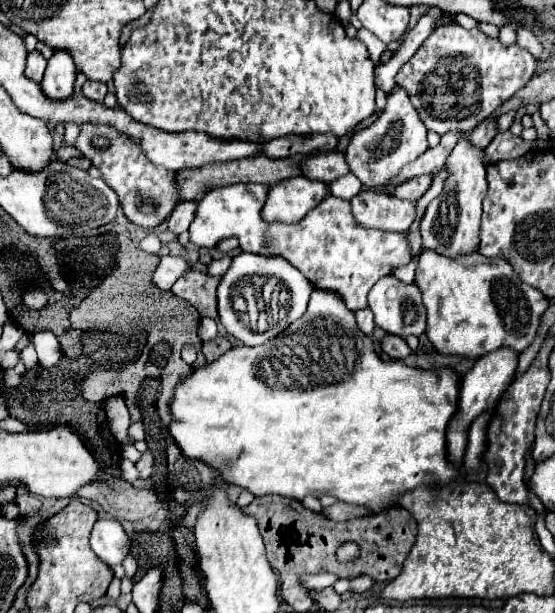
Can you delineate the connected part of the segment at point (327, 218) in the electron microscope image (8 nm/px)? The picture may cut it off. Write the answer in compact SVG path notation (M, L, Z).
M225 186L209 190L197 200L197 212L189 226L189 240L199 248L215 248L223 238L237 236L245 252L273 256L279 254L299 268L317 288L341 294L345 304L357 312L367 308L367 294L375 282L391 274L393 266L411 262L403 232L383 232L361 228L349 214L349 202L328 196L297 224L267 224L259 212L265 202L267 186Z

